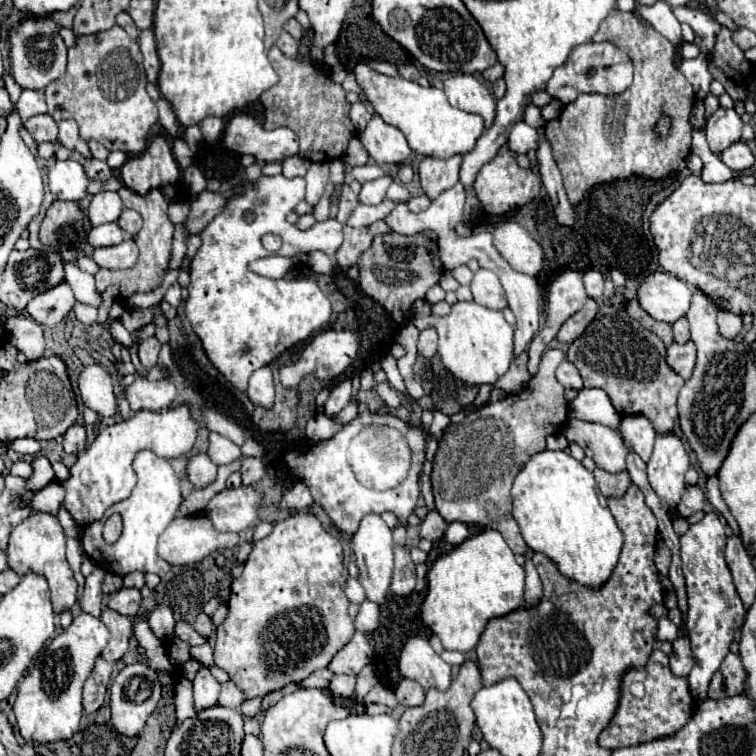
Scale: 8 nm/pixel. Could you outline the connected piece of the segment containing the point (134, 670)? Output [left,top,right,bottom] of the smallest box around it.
[111,662,161,736]

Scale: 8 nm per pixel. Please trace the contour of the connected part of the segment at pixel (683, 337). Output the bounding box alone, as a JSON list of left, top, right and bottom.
[673,318,689,344]

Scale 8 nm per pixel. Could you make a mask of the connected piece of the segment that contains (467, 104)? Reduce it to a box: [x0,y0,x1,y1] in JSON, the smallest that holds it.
[443,74,495,128]

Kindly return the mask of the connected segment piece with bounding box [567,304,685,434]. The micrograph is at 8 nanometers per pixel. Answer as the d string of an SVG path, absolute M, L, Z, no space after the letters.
M605 304L597 312L595 320L585 328L585 332L569 344L567 360L579 370L583 382L587 388L603 388L607 396L611 396L611 404L615 404L615 410L621 412L621 416L629 414L641 414L649 418L655 432L673 432L675 420L677 420L677 394L685 380L675 374L667 362L665 362L665 346L659 340L657 334L643 328L637 320L633 320L623 306L619 304Z

